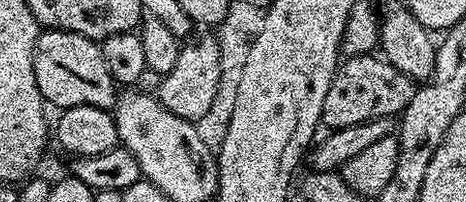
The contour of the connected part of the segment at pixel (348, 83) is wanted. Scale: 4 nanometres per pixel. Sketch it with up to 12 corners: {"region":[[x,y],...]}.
{"region":[[375,53],[337,65],[329,131],[403,114],[416,86]]}

